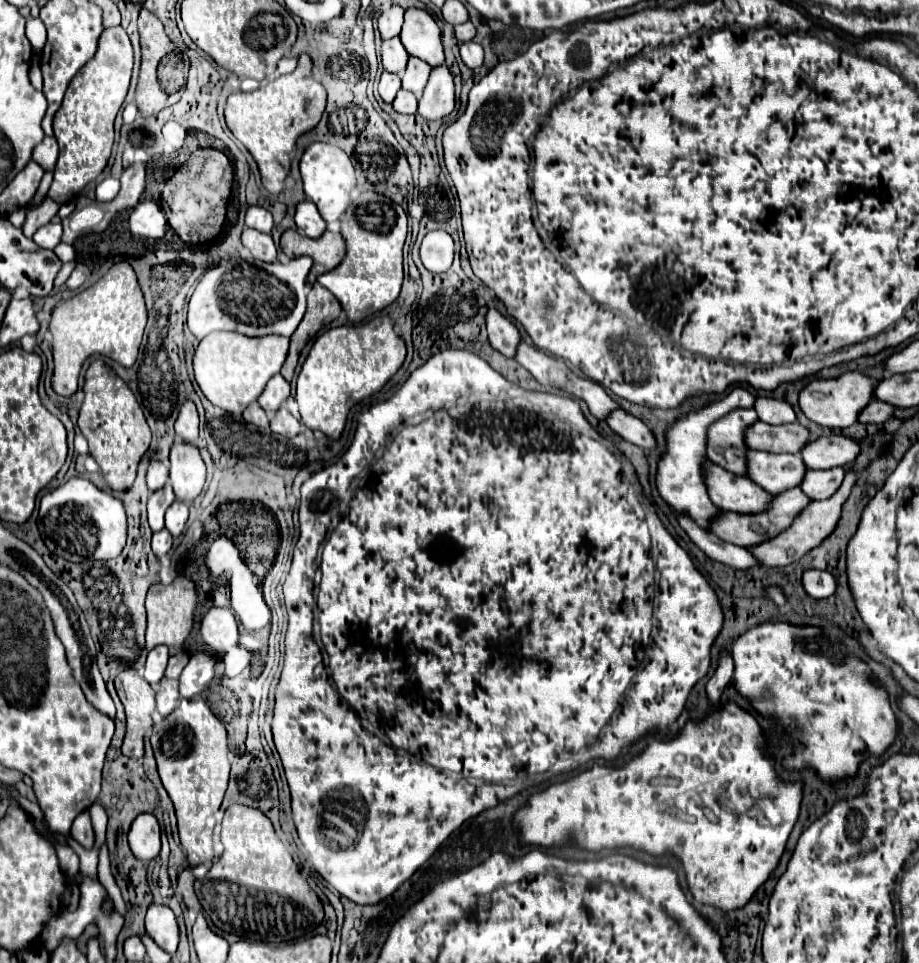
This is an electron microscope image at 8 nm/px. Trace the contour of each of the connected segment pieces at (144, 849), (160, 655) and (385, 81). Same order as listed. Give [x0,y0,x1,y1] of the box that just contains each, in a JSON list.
[[129,814,161,862],[145,646,169,684],[379,72,401,104]]

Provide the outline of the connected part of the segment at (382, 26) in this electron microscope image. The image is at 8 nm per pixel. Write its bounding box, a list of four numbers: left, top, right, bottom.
[377,6,403,40]

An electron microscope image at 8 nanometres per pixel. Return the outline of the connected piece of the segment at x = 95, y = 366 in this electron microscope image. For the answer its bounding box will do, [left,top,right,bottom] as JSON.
[79,360,151,490]

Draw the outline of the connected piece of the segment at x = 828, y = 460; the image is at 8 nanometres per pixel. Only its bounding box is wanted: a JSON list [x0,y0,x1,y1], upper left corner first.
[803,436,861,470]

